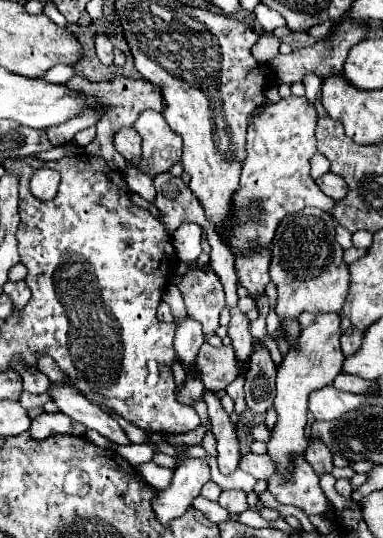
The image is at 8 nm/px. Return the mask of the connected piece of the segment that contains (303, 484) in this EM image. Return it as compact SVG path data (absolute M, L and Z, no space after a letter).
M304 457L294 461L294 475L290 481L282 481L276 473L268 481L268 491L276 497L276 501L284 505L296 505L306 515L324 515L332 513L334 507L322 493L318 485L318 475L312 471L312 467L304 461Z

